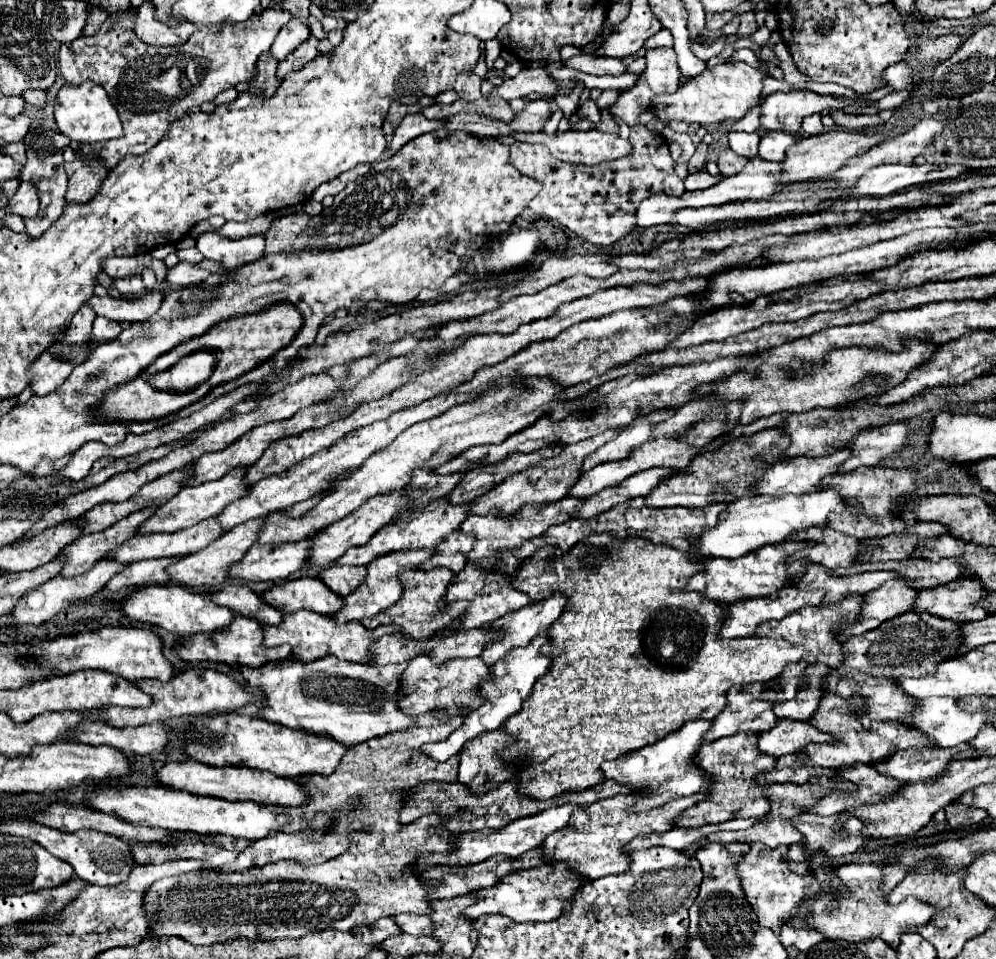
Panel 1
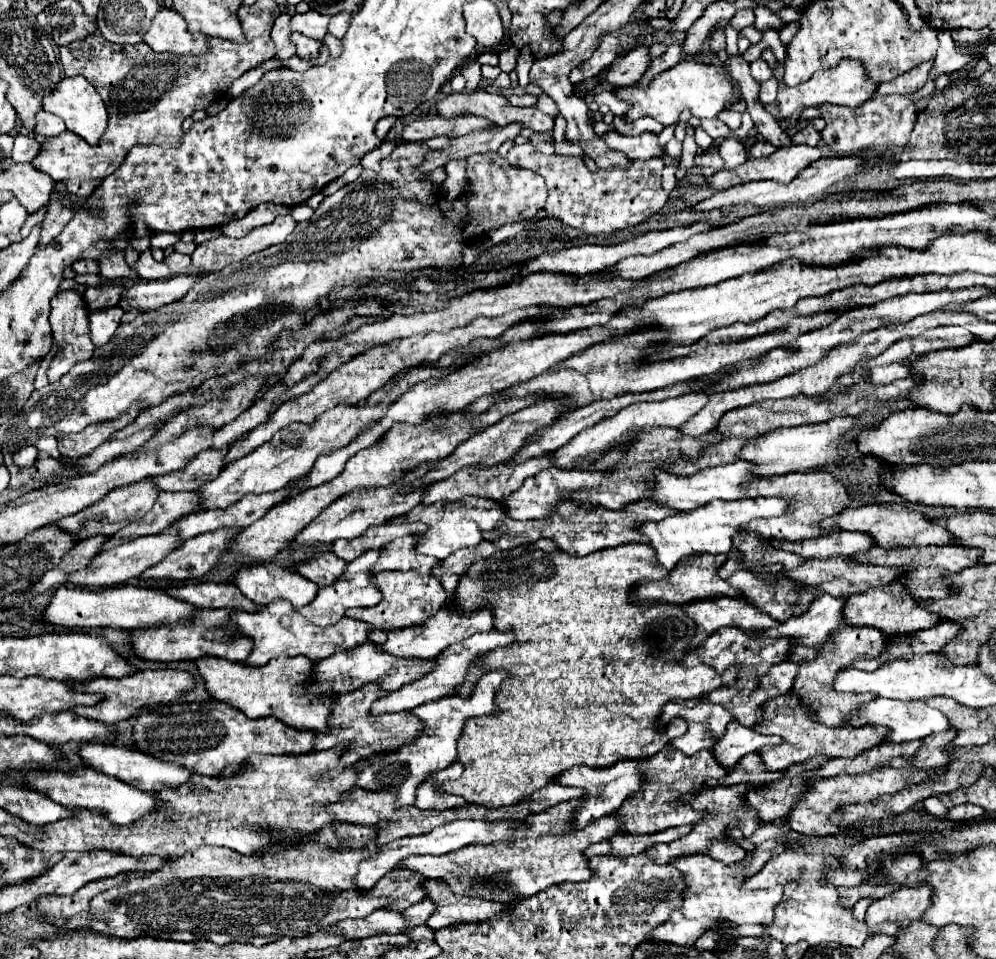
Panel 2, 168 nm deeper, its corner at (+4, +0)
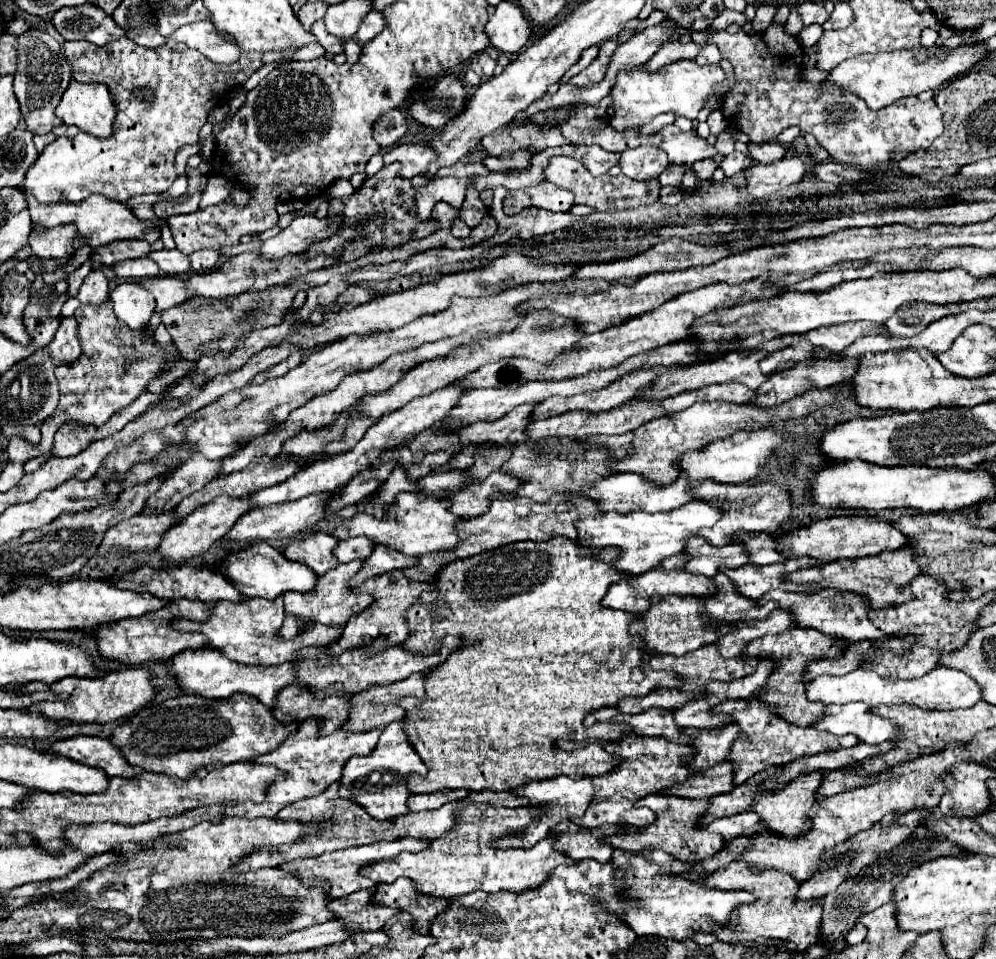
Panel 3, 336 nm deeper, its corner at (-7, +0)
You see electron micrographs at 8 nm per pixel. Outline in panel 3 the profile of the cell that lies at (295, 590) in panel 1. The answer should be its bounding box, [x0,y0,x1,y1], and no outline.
[223,543,317,601]

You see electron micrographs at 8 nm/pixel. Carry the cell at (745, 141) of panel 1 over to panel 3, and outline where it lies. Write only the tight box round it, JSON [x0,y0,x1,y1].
[721,151,751,177]

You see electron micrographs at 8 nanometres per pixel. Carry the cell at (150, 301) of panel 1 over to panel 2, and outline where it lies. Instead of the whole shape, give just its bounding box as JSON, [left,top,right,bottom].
[120,275,202,311]

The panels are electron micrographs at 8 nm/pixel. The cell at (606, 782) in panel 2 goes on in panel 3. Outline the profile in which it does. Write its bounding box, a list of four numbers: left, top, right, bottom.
[493,777,595,849]

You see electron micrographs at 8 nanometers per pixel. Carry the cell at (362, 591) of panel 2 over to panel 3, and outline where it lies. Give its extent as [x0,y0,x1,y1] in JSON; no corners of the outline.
[279,561,375,639]

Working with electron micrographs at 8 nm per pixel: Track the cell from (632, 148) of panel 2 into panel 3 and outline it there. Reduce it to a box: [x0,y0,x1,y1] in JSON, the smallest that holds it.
[659,125,717,167]

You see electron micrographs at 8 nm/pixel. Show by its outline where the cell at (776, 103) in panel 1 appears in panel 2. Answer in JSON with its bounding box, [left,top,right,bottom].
[778,59,878,117]

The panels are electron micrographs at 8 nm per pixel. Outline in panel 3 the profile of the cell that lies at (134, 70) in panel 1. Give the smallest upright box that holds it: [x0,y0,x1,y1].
[25,37,263,203]

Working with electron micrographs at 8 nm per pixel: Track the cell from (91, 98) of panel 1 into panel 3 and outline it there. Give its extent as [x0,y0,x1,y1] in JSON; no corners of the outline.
[55,81,115,137]

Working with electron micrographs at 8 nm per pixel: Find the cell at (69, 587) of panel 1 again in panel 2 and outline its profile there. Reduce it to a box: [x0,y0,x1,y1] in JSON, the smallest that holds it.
[68,529,182,587]

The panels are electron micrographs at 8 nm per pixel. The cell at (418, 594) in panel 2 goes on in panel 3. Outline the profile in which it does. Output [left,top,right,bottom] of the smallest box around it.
[331,571,437,653]

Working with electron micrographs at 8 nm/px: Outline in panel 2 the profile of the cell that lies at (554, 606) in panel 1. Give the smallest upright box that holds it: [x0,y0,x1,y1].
[370,631,512,715]

